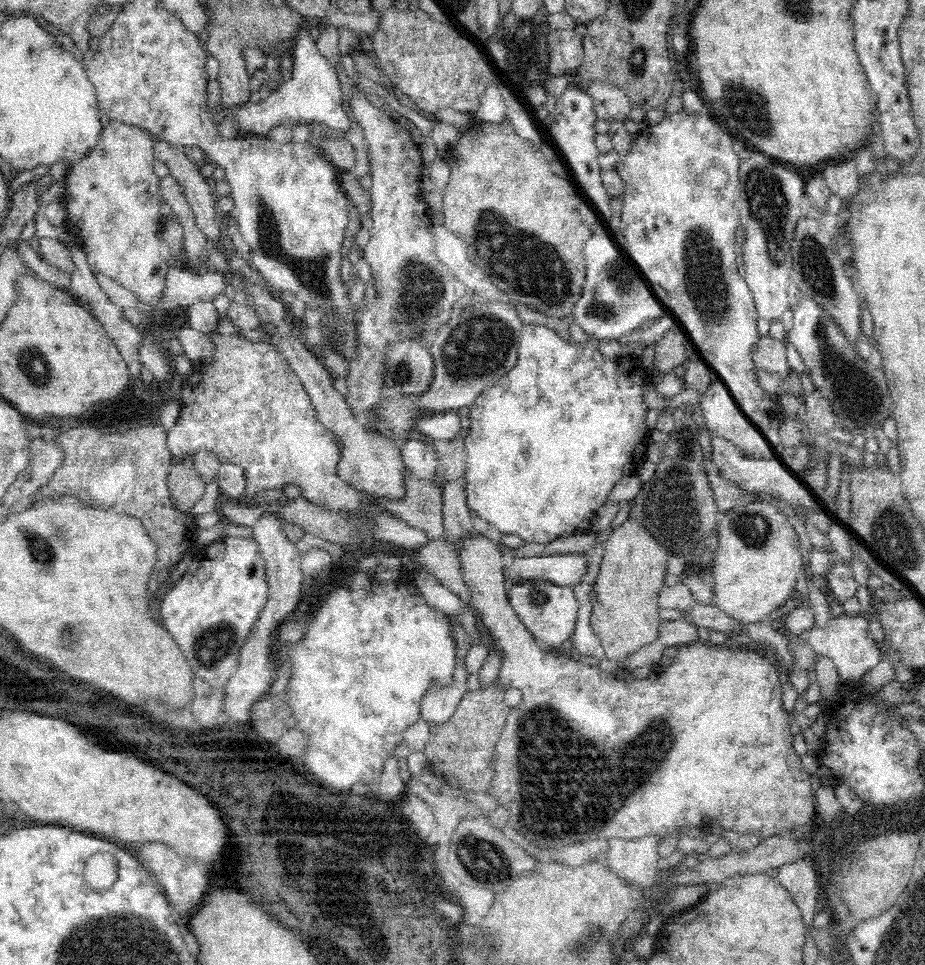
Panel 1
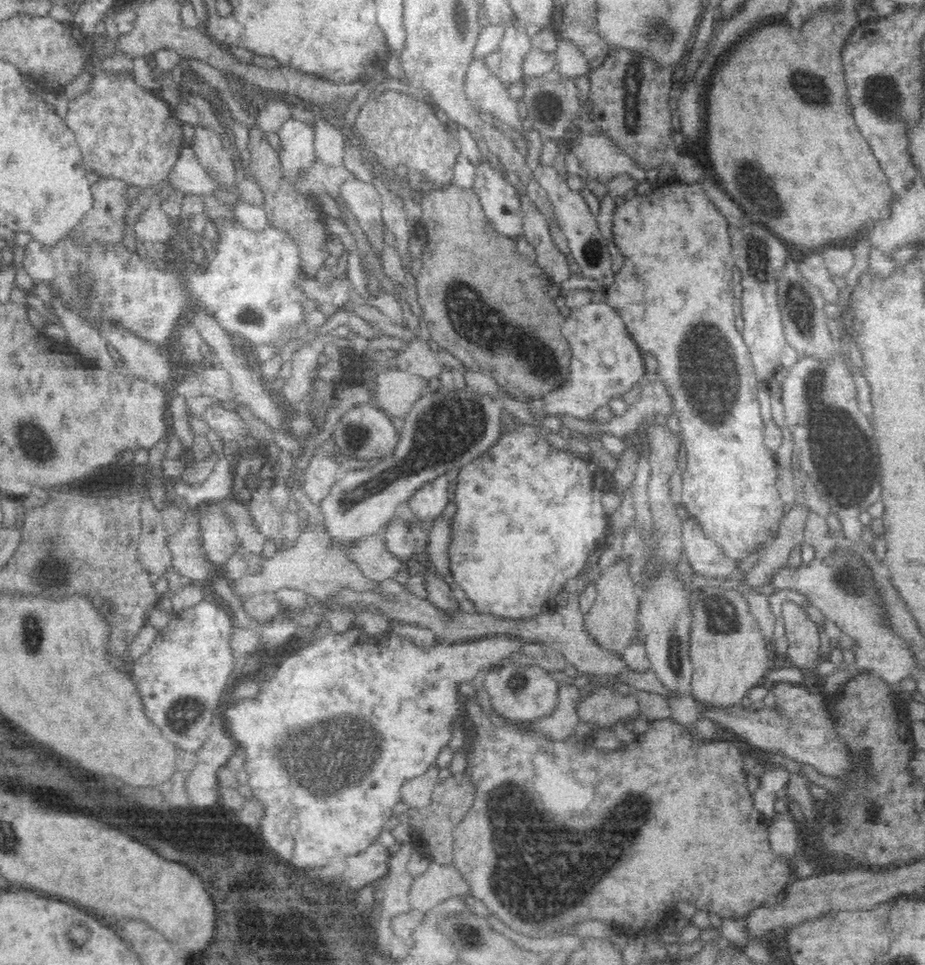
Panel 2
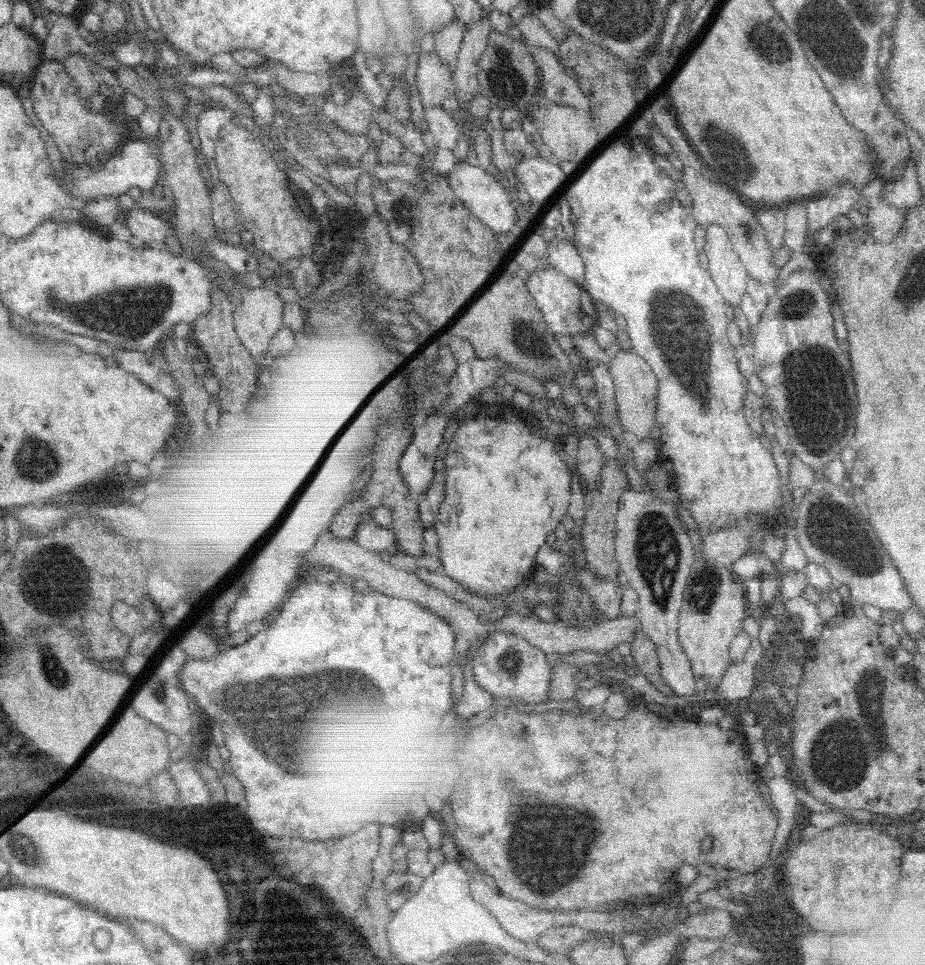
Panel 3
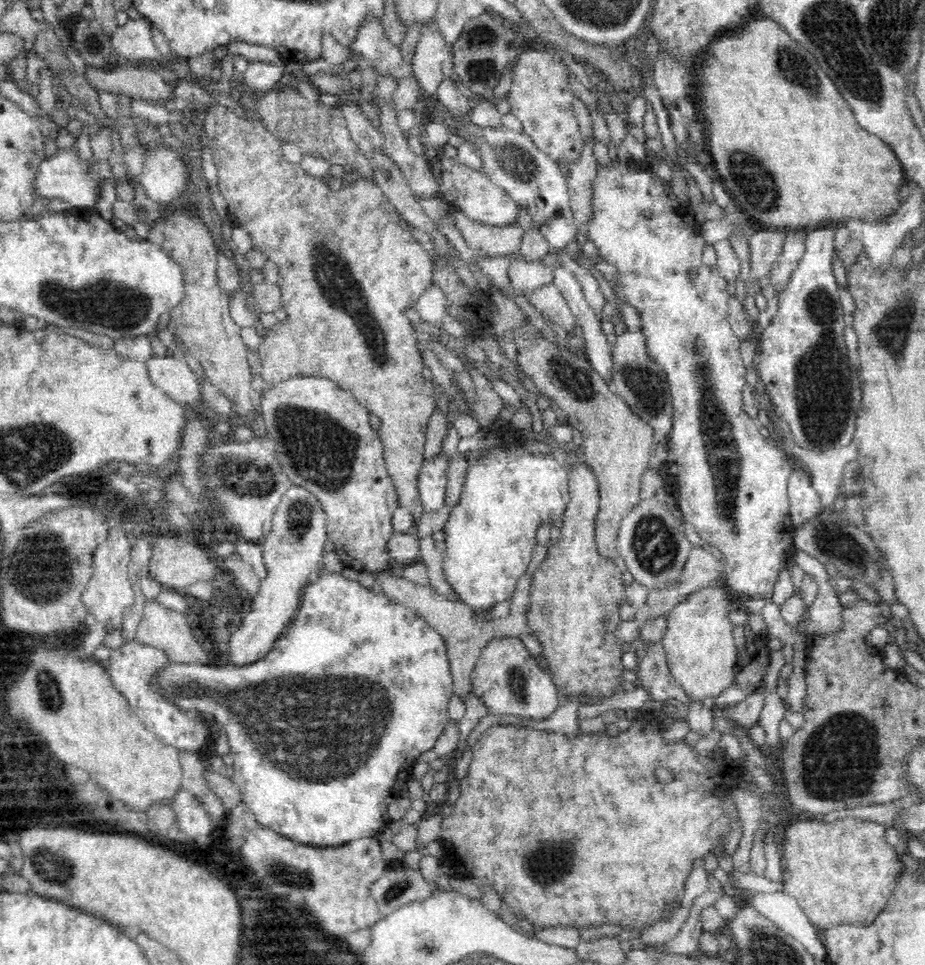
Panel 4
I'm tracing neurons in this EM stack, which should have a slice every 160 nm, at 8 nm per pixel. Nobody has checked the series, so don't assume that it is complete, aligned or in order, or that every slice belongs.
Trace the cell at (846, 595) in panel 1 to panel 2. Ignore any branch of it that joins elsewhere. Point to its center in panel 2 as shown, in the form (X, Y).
(803, 641)

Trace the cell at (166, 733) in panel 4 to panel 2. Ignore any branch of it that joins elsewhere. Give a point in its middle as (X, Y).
(180, 680)

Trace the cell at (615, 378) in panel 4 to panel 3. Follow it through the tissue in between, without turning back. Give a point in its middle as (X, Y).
(636, 385)

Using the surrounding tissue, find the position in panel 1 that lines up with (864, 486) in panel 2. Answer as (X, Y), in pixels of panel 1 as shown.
(872, 419)

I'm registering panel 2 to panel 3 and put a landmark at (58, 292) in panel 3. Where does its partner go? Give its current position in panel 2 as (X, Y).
(81, 291)

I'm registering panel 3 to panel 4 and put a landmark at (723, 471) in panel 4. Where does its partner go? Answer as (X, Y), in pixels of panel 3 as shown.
(717, 466)

